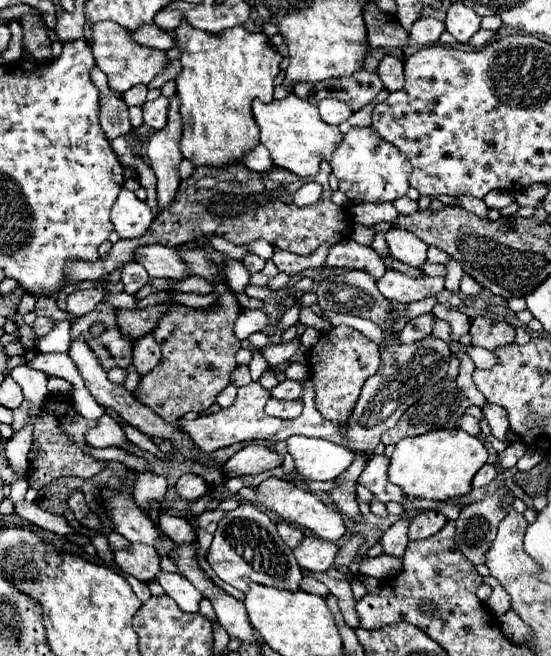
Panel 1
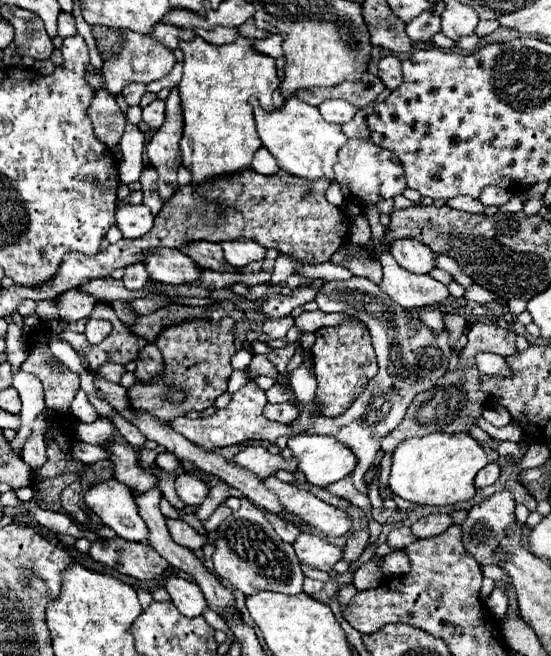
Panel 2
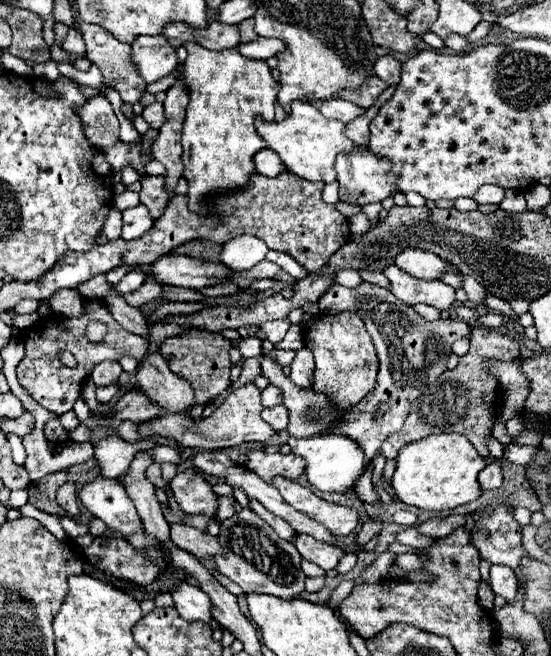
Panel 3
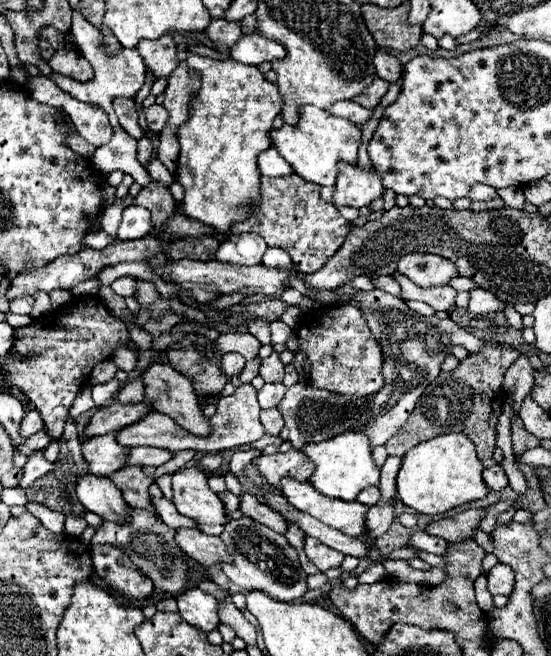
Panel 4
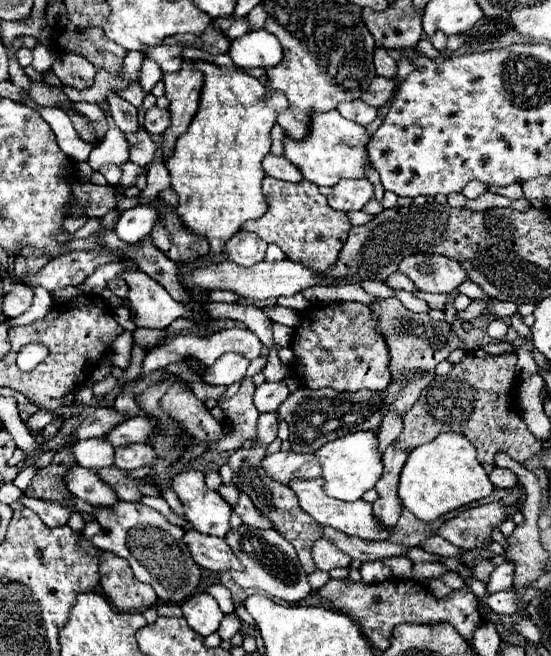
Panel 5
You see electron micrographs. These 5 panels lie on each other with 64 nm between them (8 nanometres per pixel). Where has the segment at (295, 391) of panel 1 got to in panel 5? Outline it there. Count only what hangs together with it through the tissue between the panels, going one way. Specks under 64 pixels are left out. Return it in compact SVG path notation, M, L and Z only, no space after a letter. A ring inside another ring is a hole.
M264 382L256 388L254 404L260 412L274 412L288 396L288 387L284 382Z

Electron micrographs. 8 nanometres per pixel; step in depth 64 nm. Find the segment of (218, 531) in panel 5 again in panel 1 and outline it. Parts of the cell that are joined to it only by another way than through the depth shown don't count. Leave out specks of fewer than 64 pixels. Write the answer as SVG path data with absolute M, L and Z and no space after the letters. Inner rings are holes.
M184 474L180 476L180 480L176 482L176 492L184 498L184 500L198 500L208 492L208 484L202 476L198 474Z

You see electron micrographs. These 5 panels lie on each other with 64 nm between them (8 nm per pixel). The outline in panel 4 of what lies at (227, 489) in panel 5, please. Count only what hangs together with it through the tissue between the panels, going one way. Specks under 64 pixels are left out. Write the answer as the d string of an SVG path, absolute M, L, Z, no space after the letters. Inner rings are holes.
M222 492L222 494L218 494L220 496L220 500L224 502L224 510L226 510L226 516L232 516L236 510L238 510L238 506L240 506L240 500L232 494L232 492Z

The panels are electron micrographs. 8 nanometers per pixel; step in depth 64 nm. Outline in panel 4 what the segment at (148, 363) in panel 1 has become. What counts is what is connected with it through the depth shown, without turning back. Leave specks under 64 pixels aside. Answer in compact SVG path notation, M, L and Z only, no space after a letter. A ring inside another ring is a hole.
M152 362L144 372L142 372L142 380L144 380L144 392L146 392L146 400L150 402L150 406L156 412L164 412L168 416L172 416L182 428L186 428L188 432L196 434L196 436L206 436L210 432L210 424L208 418L204 418L202 408L200 408L200 400L194 394L192 382L182 376L180 372L176 372L174 368L170 368L168 364L162 362Z

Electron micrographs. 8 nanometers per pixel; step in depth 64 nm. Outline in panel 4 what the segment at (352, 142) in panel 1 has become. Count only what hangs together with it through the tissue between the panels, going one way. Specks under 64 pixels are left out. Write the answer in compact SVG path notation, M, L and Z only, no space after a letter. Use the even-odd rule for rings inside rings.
M338 164L340 174L336 180L336 206L354 206L362 208L368 206L372 200L382 198L386 188L380 180L380 172L376 168L362 168L360 164Z

